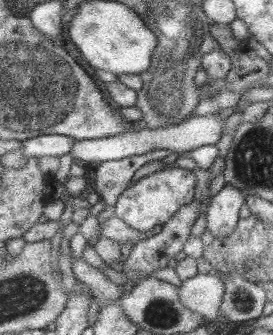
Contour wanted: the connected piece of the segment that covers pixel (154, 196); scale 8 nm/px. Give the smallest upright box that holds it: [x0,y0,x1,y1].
[117,166,195,233]

